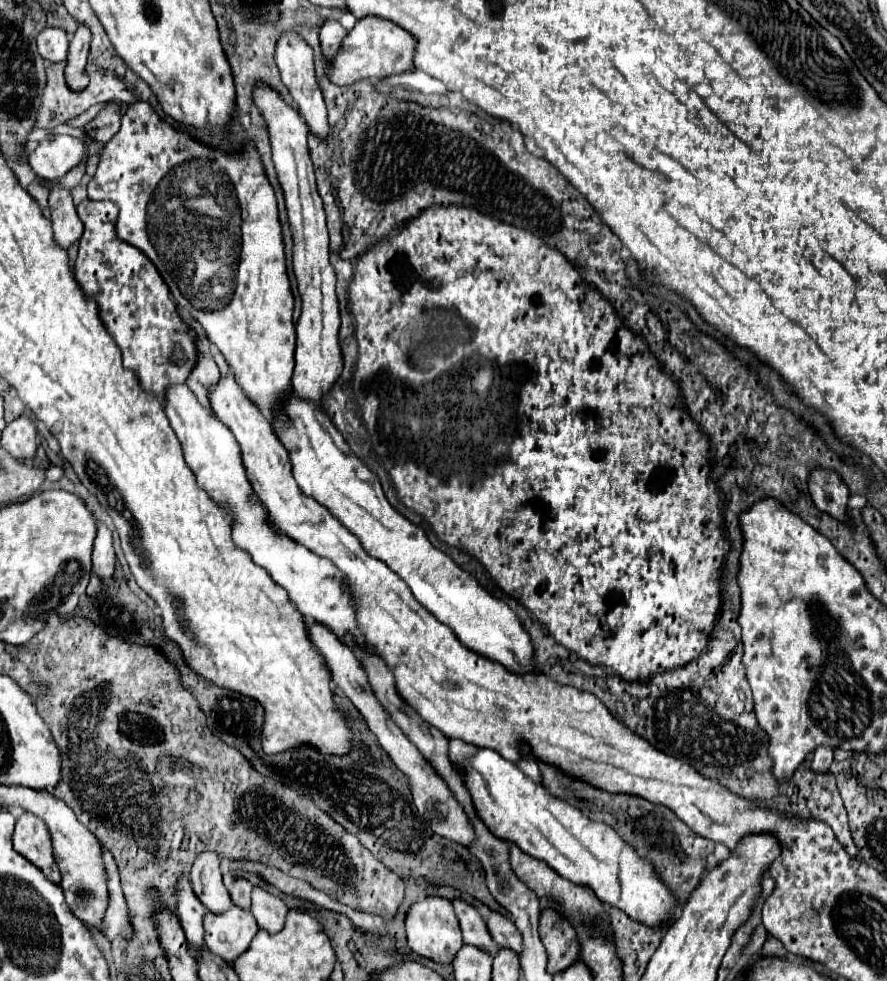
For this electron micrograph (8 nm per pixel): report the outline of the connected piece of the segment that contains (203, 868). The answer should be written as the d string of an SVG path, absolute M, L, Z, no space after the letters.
M201 852L189 872L191 886L209 912L225 912L233 902L223 884L219 856L215 852Z

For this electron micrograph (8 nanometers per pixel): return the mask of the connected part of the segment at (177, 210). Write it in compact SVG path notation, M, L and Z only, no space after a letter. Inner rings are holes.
M135 102L129 106L127 114L121 118L121 128L119 132L107 142L107 150L103 150L103 156L99 160L97 172L89 182L89 196L93 200L113 200L119 206L119 218L115 224L115 234L117 238L125 240L127 244L133 244L145 256L157 266L159 274L167 282L177 306L185 310L193 320L197 320L205 332L207 338L223 352L227 364L233 370L233 376L241 390L253 400L253 404L269 418L283 422L285 412L279 410L283 408L283 402L289 398L293 392L291 386L291 374L293 374L293 354L295 354L295 326L293 326L293 294L287 278L287 268L285 268L285 252L283 252L283 236L281 236L281 226L279 226L279 216L277 216L277 202L275 202L275 192L263 172L263 166L259 162L259 156L253 148L247 148L243 154L223 154L221 150L207 148L193 140L189 134L179 132L171 128L167 122L163 122L153 108L147 102Z

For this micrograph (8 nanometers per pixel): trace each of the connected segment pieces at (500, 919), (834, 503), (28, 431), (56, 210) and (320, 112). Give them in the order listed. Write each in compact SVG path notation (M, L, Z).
M487 910L485 924L487 924L493 940L501 948L511 948L515 952L521 952L521 936L519 936L519 930L515 928L515 924L505 914L495 912L495 910Z
M811 470L809 490L815 506L831 516L837 516L837 520L847 520L847 498L849 488L841 482L841 478L835 472L829 470Z
M19 416L7 424L1 434L1 448L7 450L19 464L29 464L37 454L37 446L39 438L31 416Z
M53 186L49 192L49 208L55 244L63 250L69 250L69 246L79 242L83 236L83 222L77 216L71 192L67 188Z
M287 32L277 40L277 50L275 50L275 62L279 66L281 72L281 80L287 86L299 114L303 116L303 120L307 122L307 128L313 136L317 136L319 140L327 142L329 138L329 120L327 120L327 108L325 108L325 98L319 90L317 78L315 78L315 68L313 68L313 50L307 46L307 42L295 34L295 32Z

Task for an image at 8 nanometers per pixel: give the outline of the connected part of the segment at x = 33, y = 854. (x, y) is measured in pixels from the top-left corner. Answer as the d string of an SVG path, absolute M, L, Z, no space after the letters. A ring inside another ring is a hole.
M29 812L19 816L13 832L13 846L21 856L25 856L31 864L35 864L51 882L59 884L61 874L53 860L51 836L39 816Z

